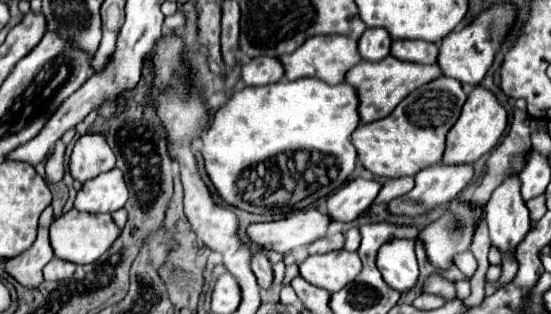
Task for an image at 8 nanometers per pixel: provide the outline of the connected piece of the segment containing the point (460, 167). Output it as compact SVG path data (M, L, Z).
M435 164L415 176L415 188L389 202L395 214L417 216L439 204L451 202L473 180L473 164Z

